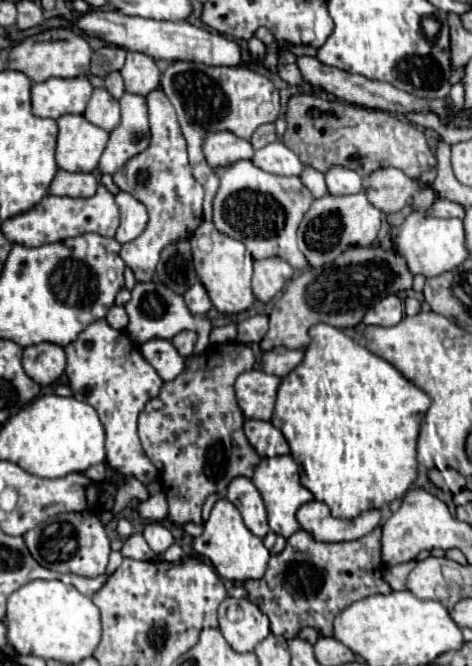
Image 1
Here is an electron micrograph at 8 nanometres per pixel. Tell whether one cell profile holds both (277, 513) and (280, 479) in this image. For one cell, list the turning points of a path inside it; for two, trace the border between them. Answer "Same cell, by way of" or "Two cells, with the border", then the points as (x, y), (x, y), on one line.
Same cell, by way of (289, 490)

